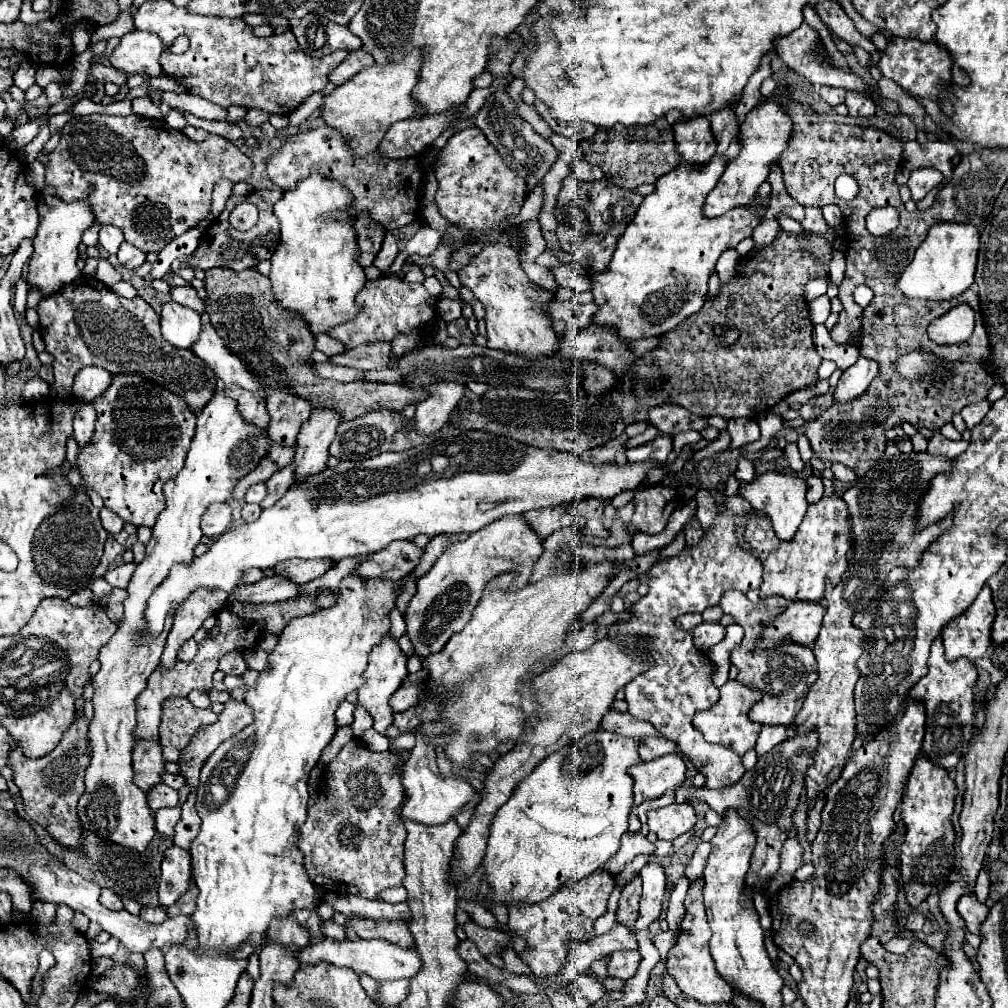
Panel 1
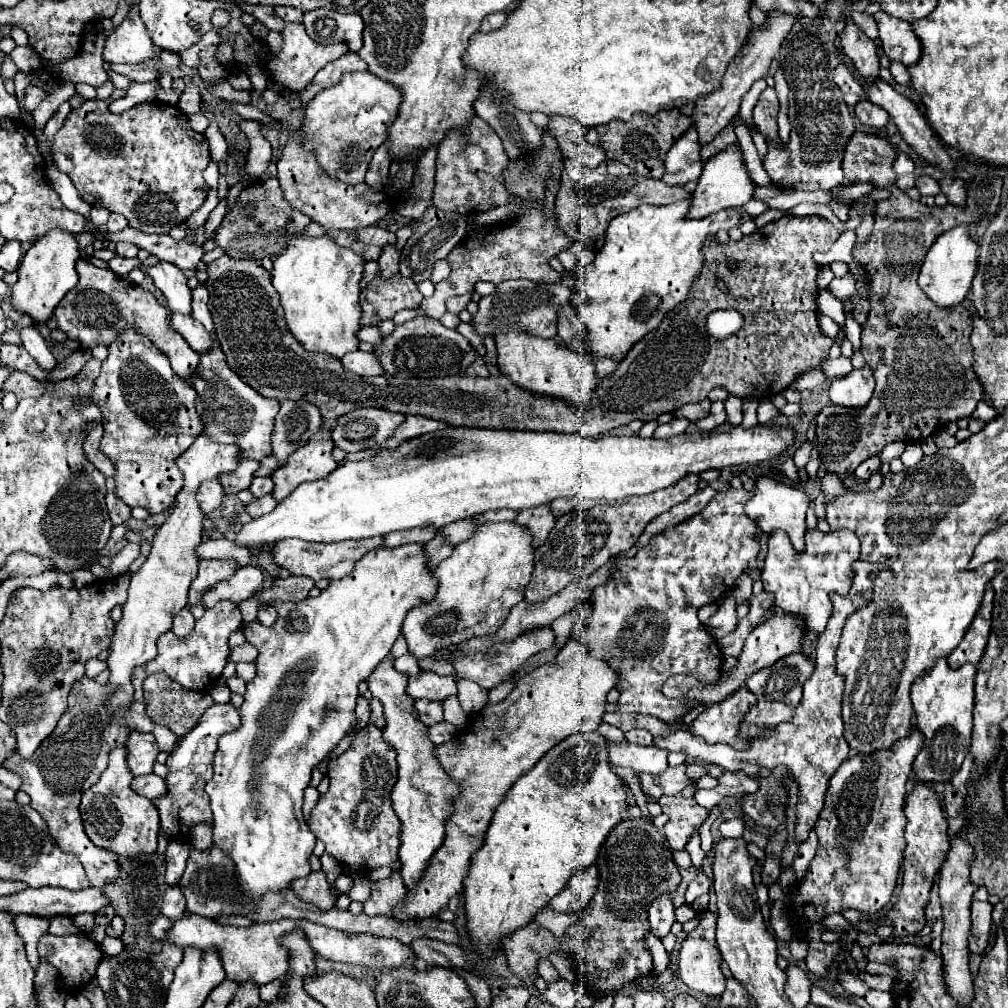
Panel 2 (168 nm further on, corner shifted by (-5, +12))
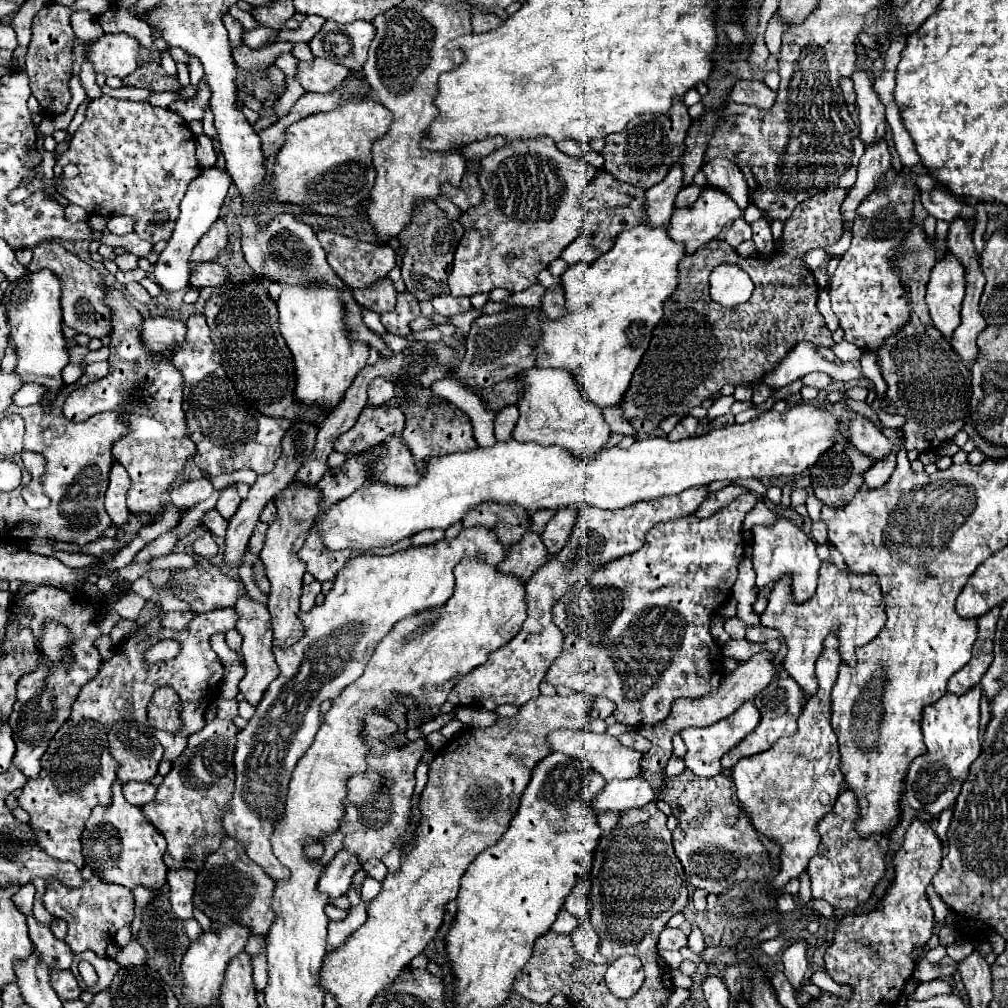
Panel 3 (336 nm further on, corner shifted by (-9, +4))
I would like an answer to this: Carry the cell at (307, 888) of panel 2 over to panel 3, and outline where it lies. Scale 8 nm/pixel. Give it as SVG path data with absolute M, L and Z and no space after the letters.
M338 852L334 860L328 862L326 868L322 870L322 876L318 880L318 892L328 894L328 900L332 904L338 896L344 896L348 892L352 876L358 870L360 870L360 864L354 860L352 854Z

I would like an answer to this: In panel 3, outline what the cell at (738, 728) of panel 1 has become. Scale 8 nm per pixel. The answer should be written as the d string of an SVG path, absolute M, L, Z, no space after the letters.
M752 702L742 704L742 708L738 708L738 712L734 712L734 716L728 716L724 720L720 720L718 724L706 726L706 728L688 728L682 732L682 740L688 748L686 752L686 768L692 770L696 776L716 776L718 772L722 772L722 764L720 758L722 754L726 754L730 748L734 748L740 740L744 740L744 736L748 736L756 726L760 724L760 712Z

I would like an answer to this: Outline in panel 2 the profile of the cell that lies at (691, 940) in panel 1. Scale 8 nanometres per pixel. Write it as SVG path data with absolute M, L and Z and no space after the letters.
M710 910L704 912L700 924L686 936L686 940L682 942L682 950L680 950L680 980L696 990L702 992L706 996L720 996L724 992L724 984L726 984L726 976L720 970L720 952L716 950L716 940L714 940L714 932L716 932L716 914L712 914Z

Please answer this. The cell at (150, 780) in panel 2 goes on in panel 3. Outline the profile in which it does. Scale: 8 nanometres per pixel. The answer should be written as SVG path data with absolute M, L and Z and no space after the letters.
M142 782L124 784L124 796L126 796L126 800L128 800L130 804L134 804L134 806L144 806L144 804L148 804L150 800L154 800L156 790L158 790L158 788L156 788L154 784L150 784L150 782L146 782L146 784L142 784Z

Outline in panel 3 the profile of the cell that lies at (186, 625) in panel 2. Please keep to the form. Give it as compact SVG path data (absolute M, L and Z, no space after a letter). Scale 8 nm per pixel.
M168 612L168 614L166 614L166 624L164 624L164 628L184 630L184 628L188 628L190 620L192 620L192 614L190 614L190 612Z

